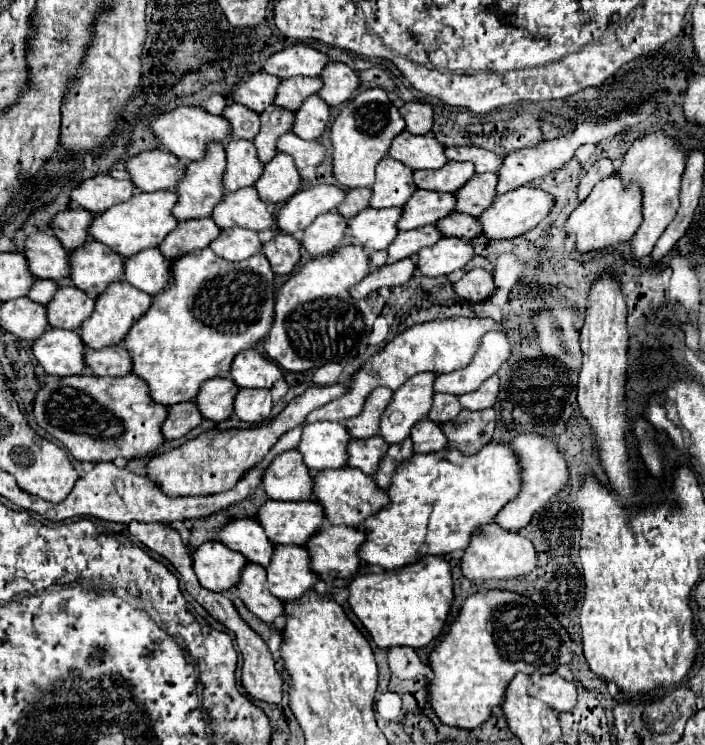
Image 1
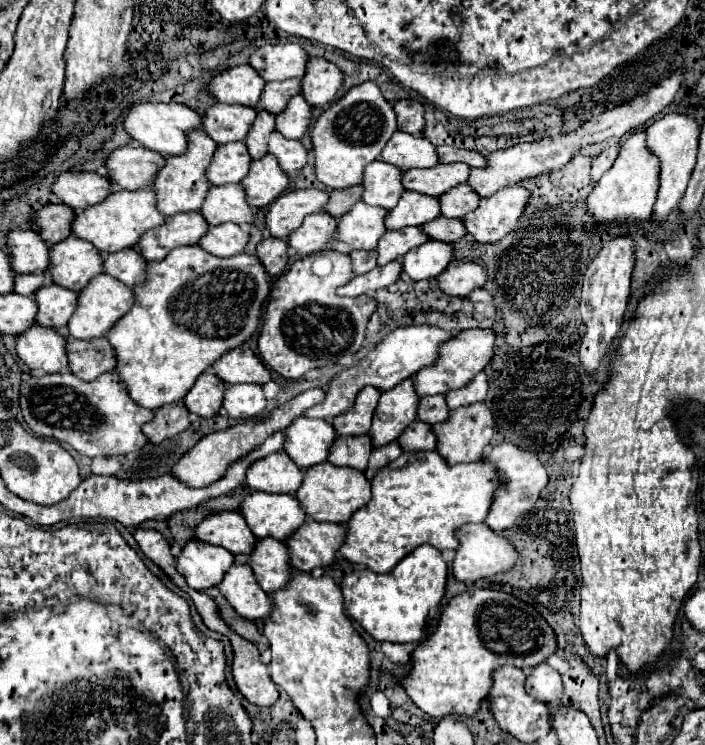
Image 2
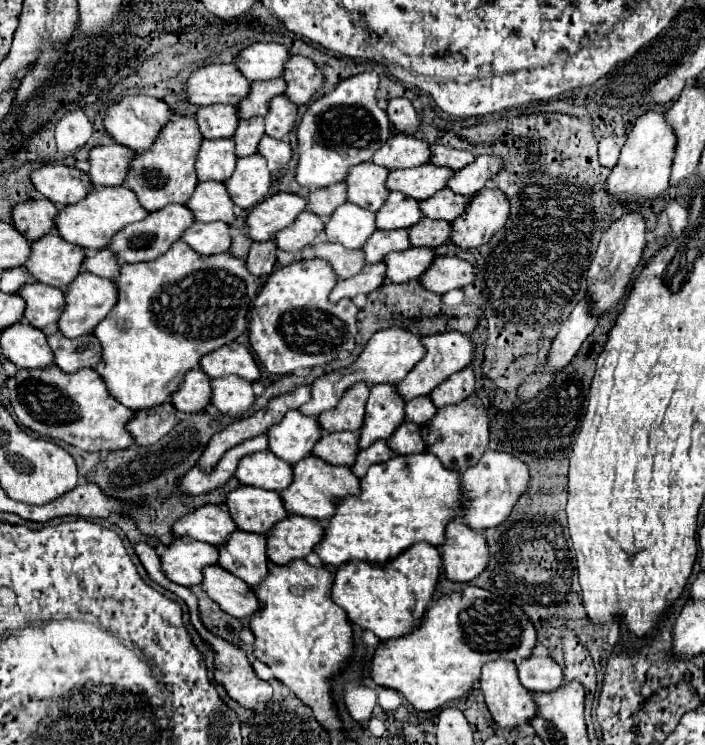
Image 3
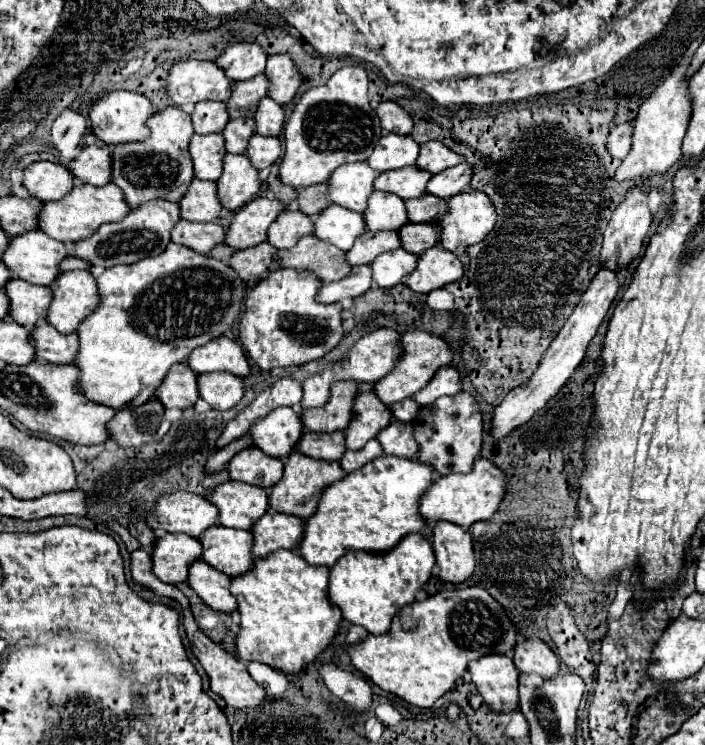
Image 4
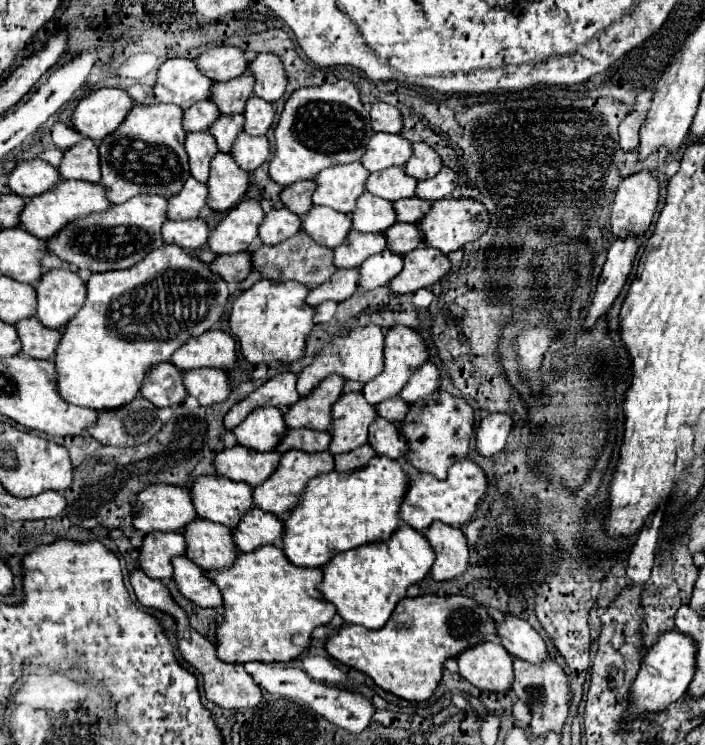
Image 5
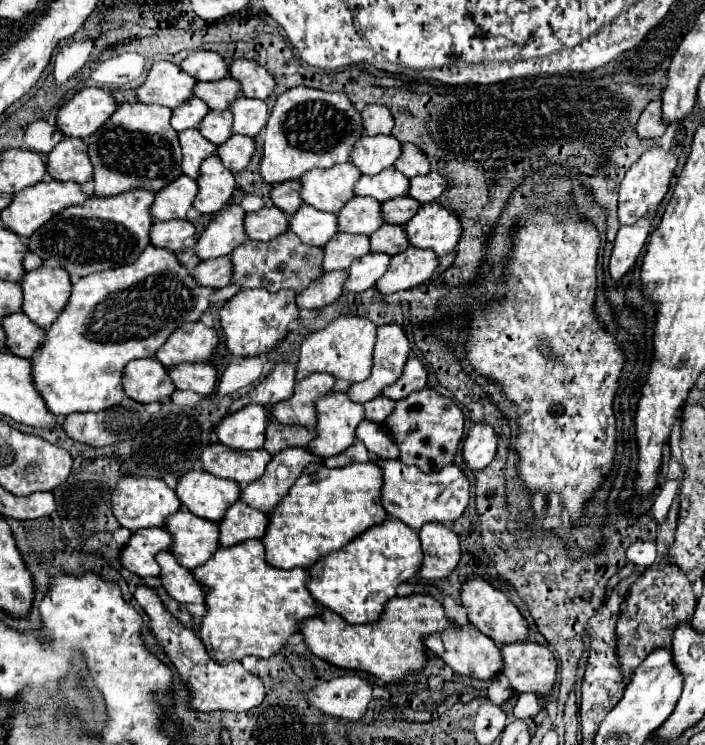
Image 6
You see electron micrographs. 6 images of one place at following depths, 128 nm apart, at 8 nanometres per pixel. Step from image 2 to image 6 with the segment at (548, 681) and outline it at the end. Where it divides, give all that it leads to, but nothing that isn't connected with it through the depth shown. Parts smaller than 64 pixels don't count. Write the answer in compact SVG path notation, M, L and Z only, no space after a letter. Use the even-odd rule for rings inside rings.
M468 574L466 582L460 586L460 600L462 606L468 608L468 620L488 638L492 638L498 646L508 644L512 640L526 640L528 638L528 624L520 610L492 584L488 584L482 576L478 574Z

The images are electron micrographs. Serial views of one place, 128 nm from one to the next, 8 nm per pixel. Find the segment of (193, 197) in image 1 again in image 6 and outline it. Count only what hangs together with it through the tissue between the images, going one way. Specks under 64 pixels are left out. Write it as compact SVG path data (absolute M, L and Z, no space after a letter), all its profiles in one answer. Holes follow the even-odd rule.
M120 104L116 112L104 122L104 128L88 136L88 158L94 166L94 192L98 196L116 196L132 188L158 192L182 174L182 152L178 132L170 126L172 110L164 106Z

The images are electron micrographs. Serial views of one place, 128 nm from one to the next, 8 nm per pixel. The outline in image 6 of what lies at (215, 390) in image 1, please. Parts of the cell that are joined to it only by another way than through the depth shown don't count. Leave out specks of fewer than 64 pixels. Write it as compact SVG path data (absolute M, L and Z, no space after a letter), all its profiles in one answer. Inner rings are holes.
M140 358L140 360L128 362L128 366L124 368L122 382L124 382L124 394L142 404L158 402L158 398L168 398L176 390L176 386L168 378L168 370L156 358Z

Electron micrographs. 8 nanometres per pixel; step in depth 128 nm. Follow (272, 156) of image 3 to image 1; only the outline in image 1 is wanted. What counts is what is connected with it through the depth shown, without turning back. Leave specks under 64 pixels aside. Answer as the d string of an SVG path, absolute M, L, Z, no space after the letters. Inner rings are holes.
M292 132L282 134L276 142L276 148L280 152L292 156L298 170L302 170L306 166L318 166L324 160L324 154L326 154L324 146L320 146L318 142L306 142Z

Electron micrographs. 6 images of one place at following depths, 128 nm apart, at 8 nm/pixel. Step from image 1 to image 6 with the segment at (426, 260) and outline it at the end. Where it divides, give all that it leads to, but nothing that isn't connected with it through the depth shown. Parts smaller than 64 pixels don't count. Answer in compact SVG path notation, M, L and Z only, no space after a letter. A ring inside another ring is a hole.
M366 254L360 260L354 260L348 268L348 280L344 282L344 292L364 292L376 284L378 278L388 270L388 254Z

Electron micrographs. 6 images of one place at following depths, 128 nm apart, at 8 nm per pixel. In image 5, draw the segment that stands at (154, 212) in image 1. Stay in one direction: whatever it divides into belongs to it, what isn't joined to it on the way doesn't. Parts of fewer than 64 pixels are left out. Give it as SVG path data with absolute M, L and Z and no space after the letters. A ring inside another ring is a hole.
M60 180L58 188L42 192L40 196L34 196L32 200L26 202L22 214L20 214L20 226L26 232L32 232L36 238L50 238L54 236L60 228L70 224L72 220L80 216L88 216L92 212L104 212L112 208L112 204L106 198L106 190L100 184L92 182L82 182L82 180Z

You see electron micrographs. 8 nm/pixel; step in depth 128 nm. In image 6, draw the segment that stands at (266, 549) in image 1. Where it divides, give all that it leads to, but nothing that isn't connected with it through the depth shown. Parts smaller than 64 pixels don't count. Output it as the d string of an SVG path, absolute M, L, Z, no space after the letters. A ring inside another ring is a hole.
M124 476L118 480L112 496L112 514L116 520L128 528L128 530L140 530L140 528L152 528L152 526L164 526L164 520L174 514L180 508L180 500L176 492L160 478L144 478L144 476Z

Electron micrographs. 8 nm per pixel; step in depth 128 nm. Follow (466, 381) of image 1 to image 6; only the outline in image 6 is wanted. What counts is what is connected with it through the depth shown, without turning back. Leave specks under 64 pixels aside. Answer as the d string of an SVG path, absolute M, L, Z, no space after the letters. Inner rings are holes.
M396 324L378 326L378 338L372 358L372 374L364 382L356 382L348 390L348 398L354 402L368 402L380 396L382 390L396 382L408 360L410 344L404 330Z

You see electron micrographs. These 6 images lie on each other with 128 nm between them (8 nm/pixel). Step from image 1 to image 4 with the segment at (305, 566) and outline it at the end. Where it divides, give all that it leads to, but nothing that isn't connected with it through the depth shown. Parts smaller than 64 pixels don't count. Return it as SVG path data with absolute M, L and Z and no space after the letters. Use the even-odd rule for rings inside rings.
M216 524L200 536L202 560L226 576L240 576L252 568L252 534Z

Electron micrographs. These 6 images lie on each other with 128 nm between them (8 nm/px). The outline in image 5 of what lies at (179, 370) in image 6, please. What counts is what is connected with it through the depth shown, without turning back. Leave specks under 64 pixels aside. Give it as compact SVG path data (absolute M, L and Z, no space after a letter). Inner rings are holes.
M200 368L192 372L182 372L182 382L186 392L196 396L202 406L224 402L230 396L228 376L220 368Z

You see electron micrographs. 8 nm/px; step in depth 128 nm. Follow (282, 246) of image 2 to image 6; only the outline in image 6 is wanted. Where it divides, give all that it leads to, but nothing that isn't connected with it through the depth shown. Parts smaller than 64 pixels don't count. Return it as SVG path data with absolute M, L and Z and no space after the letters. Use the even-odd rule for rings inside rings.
M214 258L214 260L206 260L200 262L192 276L196 276L196 282L208 286L208 288L224 288L230 284L232 280L232 264L230 258Z

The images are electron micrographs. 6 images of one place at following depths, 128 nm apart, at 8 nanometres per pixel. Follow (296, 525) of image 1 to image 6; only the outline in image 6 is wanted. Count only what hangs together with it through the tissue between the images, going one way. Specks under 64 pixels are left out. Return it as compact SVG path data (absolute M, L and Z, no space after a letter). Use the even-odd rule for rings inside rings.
M190 470L178 478L176 494L182 506L186 506L192 514L220 522L226 508L240 498L240 486L204 470Z

